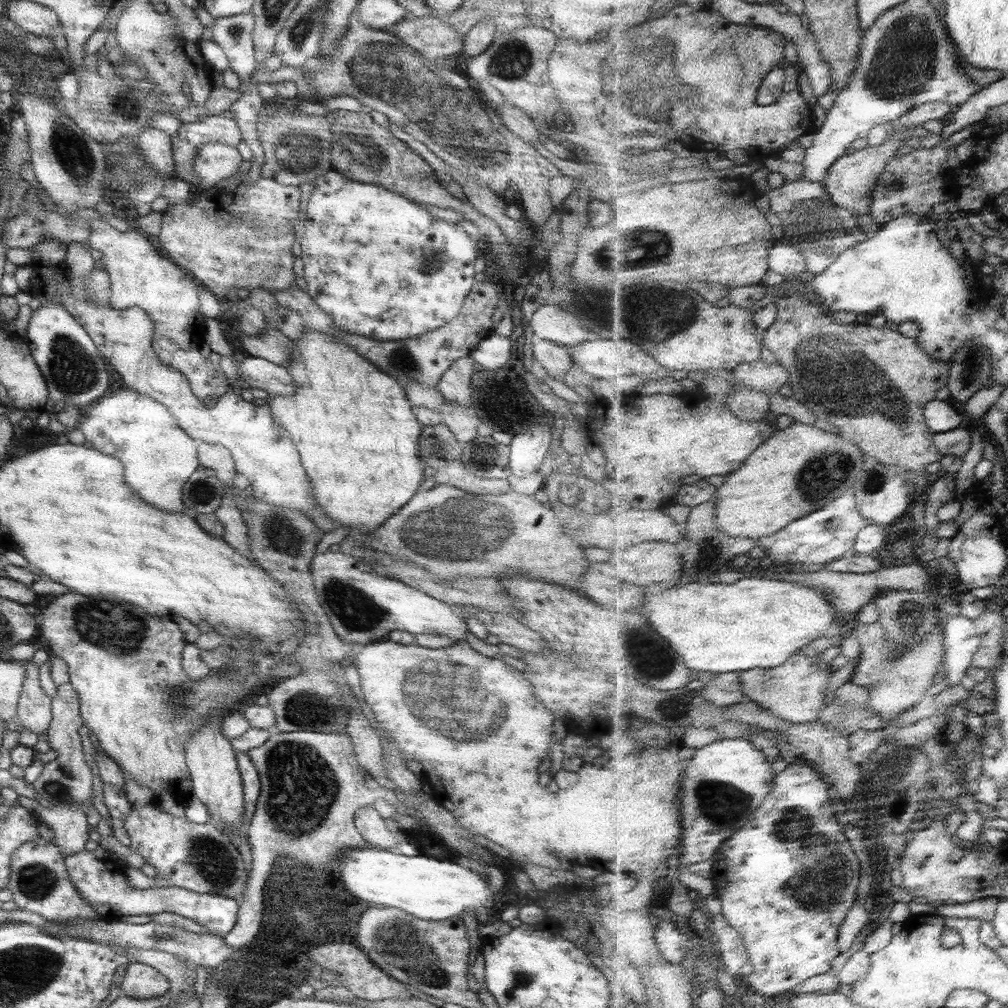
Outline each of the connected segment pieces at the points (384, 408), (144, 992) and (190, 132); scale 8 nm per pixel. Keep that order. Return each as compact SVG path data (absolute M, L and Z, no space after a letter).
M304 329L304 334L300 338L292 340L292 343L294 348L292 348L292 354L290 354L290 362L287 362L284 368L289 371L294 382L293 398L291 396L271 397L267 406L272 413L272 419L291 438L291 442L297 450L300 466L305 470L309 486L312 488L313 501L315 501L318 510L321 510L321 513L327 516L332 526L334 528L347 526L347 528L357 530L357 532L373 532L385 520L396 514L409 501L409 498L420 490L421 480L424 481L422 476L424 466L417 456L417 438L419 438L419 430L421 430L422 425L411 413L411 405L406 399L404 388L401 388L400 383L388 374L381 374L379 370L375 370L369 362L365 362L361 356L357 356L355 350L351 350L343 342L337 342L332 335Z
M129 962L123 980L121 980L121 992L135 1000L149 1000L164 997L168 990L165 977L149 966L137 962Z
M226 113L206 116L200 121L185 122L179 127L177 136L189 142L195 148L201 148L206 142L216 142L235 147L241 139L241 132L235 119Z

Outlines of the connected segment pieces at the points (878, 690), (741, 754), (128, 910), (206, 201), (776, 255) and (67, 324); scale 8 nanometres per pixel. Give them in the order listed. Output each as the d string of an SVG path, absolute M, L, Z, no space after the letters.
M879 622L857 625L852 636L858 639L860 654L851 680L870 690L870 706L884 716L885 722L891 722L891 719L904 710L917 706L926 695L927 688L937 681L937 675L942 670L941 662L945 656L943 631L925 635L920 643L893 660L890 659L892 642Z
M748 738L723 739L697 749L693 758L685 765L685 778L682 796L682 821L684 822L684 837L682 838L682 855L677 856L683 864L697 864L714 858L725 840L731 838L738 830L748 825L757 808L767 800L772 793L777 772L773 764L765 756L766 752L755 747Z
M85 849L65 855L63 860L73 888L93 907L101 920L111 921L122 916L145 916L167 911L203 927L205 933L221 938L231 931L235 923L239 903L237 898L199 894L176 886L135 889L127 883L122 866L117 861L97 858Z
M259 177L255 182L250 185L237 185L231 192L218 190L215 186L207 188L191 188L193 200L184 203L177 203L170 199L167 202L167 207L161 211L161 224L159 232L153 239L157 248L161 253L169 259L171 262L176 263L181 269L192 276L192 278L198 283L203 284L205 289L209 292L213 292L215 296L232 296L235 290L239 288L245 288L247 292L256 288L262 288L263 290L273 294L278 290L285 290L294 286L293 282L293 260L294 255L291 247L293 246L293 240L295 240L293 225L298 217L299 212L299 196L300 190L297 184L285 184L277 182L275 179Z
M777 240L769 255L770 270L775 271L781 276L803 276L808 271L805 255L801 254L795 246L783 244Z
M50 302L32 311L26 326L25 342L33 362L45 379L49 400L63 402L67 406L90 405L105 396L109 376L105 371L105 361L98 353L86 330L60 304Z

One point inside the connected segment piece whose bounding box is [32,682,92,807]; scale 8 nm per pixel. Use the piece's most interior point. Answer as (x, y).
(66, 780)

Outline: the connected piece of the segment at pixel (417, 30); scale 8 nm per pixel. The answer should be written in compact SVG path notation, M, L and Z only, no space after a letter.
M431 14L419 18L409 16L393 24L389 30L394 38L417 50L431 64L438 58L446 59L462 51L461 36L443 19Z

